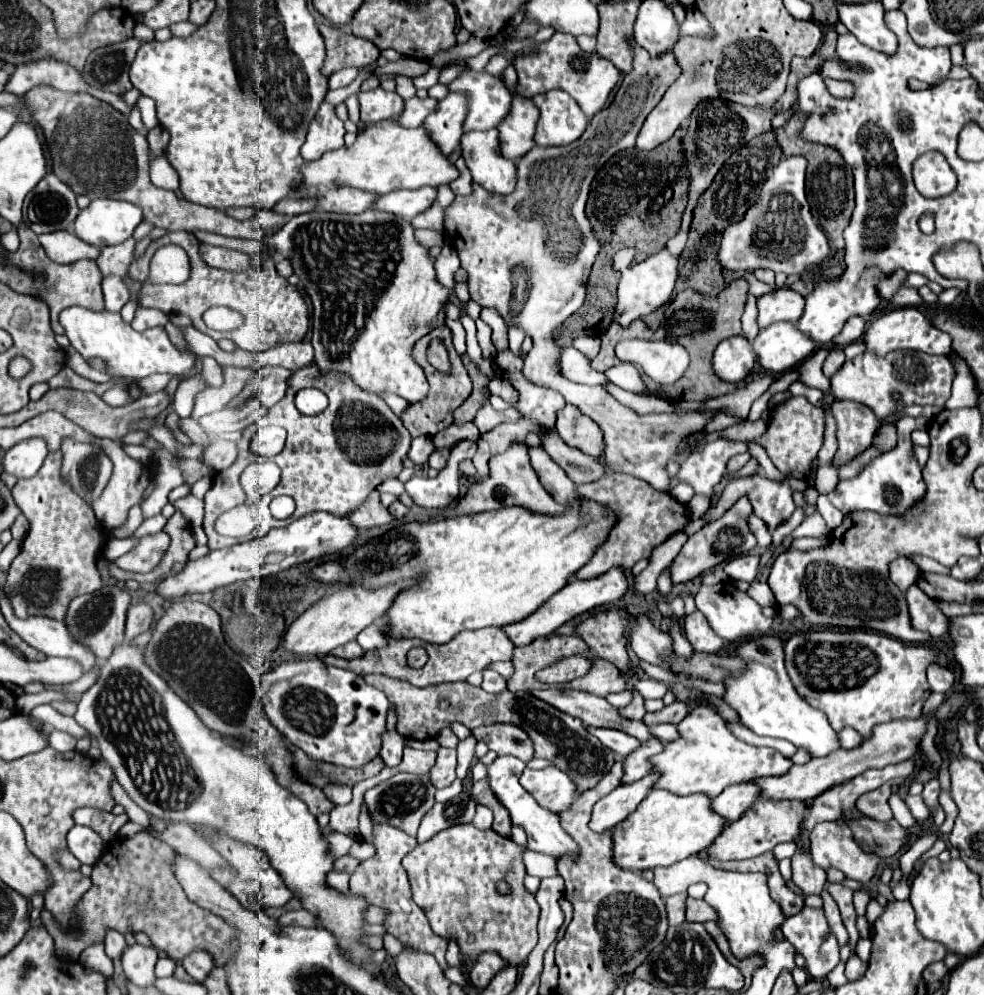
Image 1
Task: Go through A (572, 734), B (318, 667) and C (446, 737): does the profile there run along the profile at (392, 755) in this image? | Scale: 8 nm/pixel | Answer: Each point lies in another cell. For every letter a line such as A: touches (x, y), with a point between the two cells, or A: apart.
A: touches (399, 733)
B: touches (381, 741)
C: apart

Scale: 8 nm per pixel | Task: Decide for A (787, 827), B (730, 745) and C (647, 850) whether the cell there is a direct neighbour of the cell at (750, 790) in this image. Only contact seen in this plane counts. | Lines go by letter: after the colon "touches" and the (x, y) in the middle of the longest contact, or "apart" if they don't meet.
A: touches (745, 811)
B: touches (730, 784)
C: touches (718, 812)

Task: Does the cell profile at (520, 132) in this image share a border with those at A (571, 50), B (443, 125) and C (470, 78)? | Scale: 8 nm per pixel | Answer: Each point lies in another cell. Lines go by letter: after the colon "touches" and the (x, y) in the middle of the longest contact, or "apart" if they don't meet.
A: touches (521, 95)
B: apart
C: touches (507, 113)

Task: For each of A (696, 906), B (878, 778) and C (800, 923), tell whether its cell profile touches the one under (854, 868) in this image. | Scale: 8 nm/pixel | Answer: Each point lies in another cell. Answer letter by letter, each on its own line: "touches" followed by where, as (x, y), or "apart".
A: apart
B: touches (825, 821)
C: apart

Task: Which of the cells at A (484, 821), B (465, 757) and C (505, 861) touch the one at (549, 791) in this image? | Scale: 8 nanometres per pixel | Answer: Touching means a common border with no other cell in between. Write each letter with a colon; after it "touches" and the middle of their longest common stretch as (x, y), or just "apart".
A: apart
B: apart
C: apart

